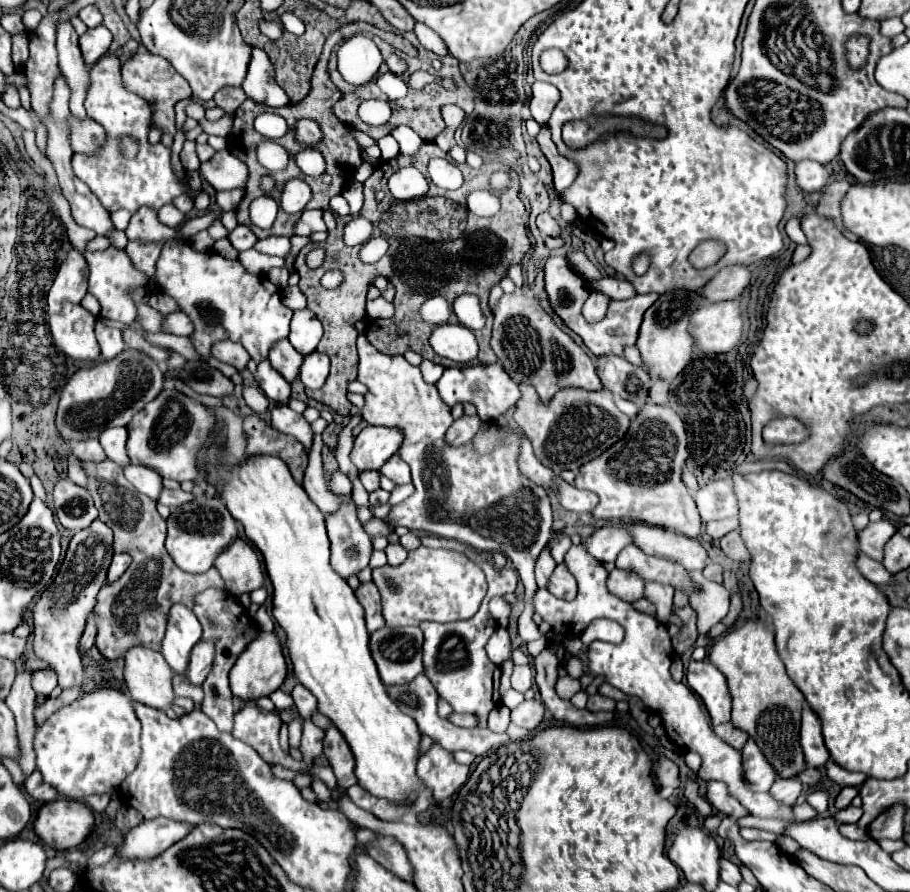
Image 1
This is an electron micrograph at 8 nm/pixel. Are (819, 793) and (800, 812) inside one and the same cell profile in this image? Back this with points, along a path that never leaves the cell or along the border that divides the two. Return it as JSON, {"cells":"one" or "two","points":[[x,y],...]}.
{"cells":"two","points":[[807,802],[809,803],[809,805],[811,805],[811,807],[813,807],[813,809],[815,809],[815,811],[817,811],[818,814]]}

